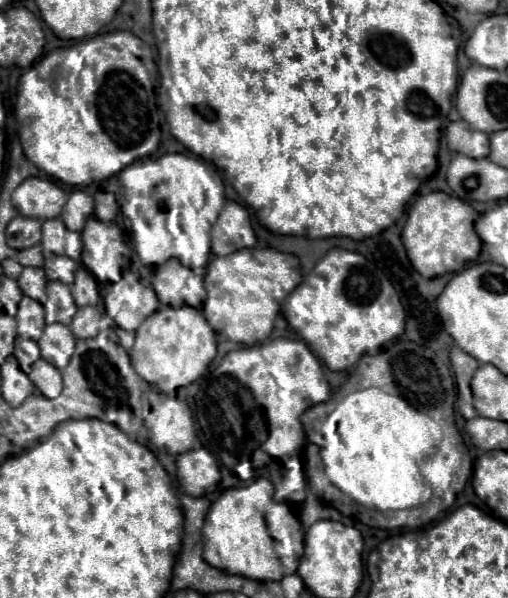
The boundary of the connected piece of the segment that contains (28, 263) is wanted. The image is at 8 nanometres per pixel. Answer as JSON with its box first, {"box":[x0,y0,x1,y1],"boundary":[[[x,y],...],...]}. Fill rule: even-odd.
{"box":[17,245,43,267],"boundary":[[[35,245],[35,247],[29,247],[29,249],[19,251],[17,261],[19,261],[23,267],[41,267],[41,265],[43,265],[43,253],[41,253],[41,247]]]}

